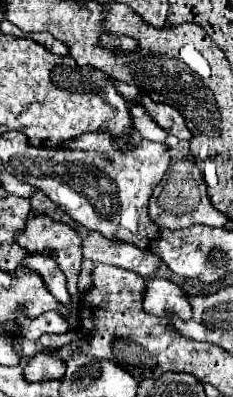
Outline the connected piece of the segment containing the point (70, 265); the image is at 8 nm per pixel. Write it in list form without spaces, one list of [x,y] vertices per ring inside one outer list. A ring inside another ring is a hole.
[[[31,212],[25,232],[17,238],[17,244],[31,254],[51,256],[67,276],[69,294],[77,292],[77,276],[83,256],[81,238],[73,228],[51,220],[49,216],[37,216]]]

